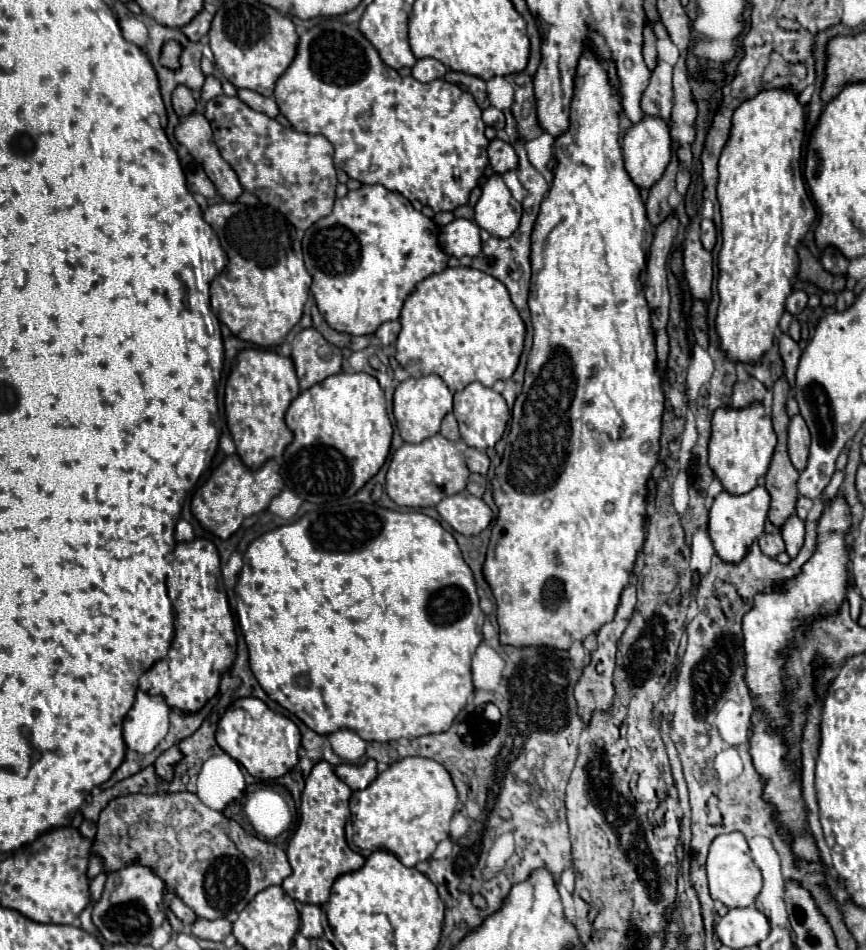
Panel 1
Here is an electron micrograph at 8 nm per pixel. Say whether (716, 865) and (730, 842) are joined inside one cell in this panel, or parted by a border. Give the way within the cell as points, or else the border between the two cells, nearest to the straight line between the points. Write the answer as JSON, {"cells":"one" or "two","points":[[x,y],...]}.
{"cells":"one","points":[[722,851]]}

